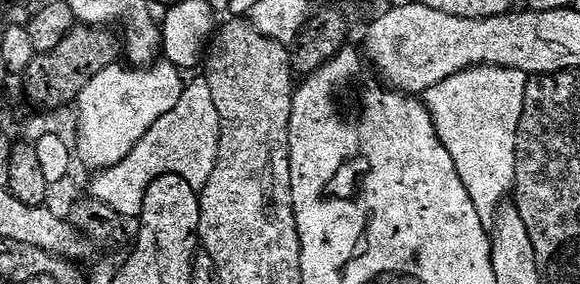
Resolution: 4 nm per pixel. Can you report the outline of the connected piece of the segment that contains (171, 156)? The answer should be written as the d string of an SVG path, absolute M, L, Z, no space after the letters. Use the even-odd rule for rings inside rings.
M203 78L192 81L189 79L184 85L184 93L181 94L176 107L162 115L158 122L154 122L154 126L147 130L145 136L130 150L130 154L116 165L99 169L93 175L96 177L92 180L91 199L106 202L106 206L110 206L110 210L114 210L121 218L128 218L128 216L136 218L142 210L142 202L150 182L166 174L181 176L198 194L206 186L206 182L210 182L210 174L214 174L219 145L220 119L218 109L214 107L214 98L210 95L210 86Z

